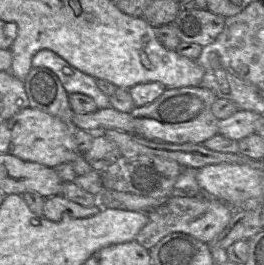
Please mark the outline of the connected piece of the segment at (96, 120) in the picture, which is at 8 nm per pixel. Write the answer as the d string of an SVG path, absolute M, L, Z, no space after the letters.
M113 108L98 109L90 114L74 114L74 128L100 133L107 129L116 129L130 134L137 134L130 113L120 112Z

